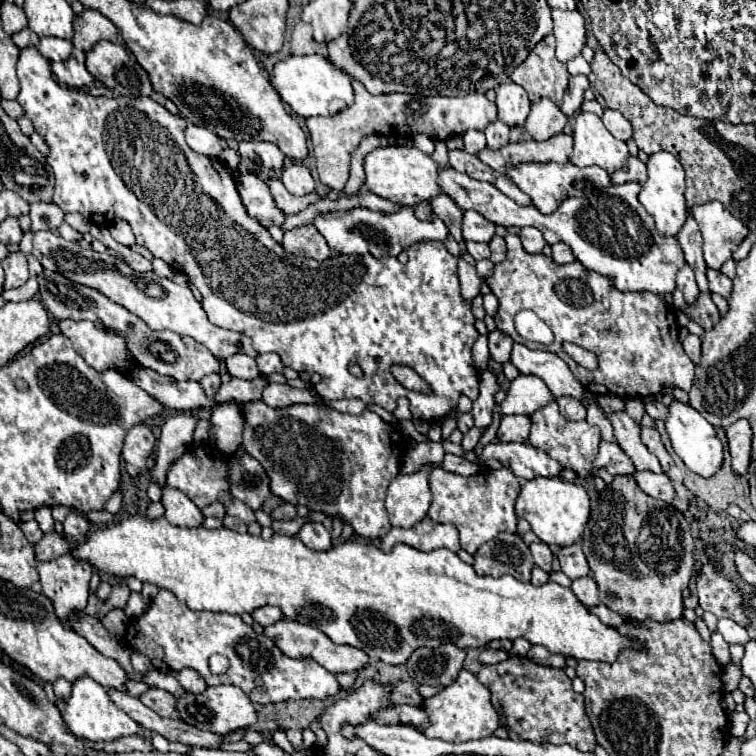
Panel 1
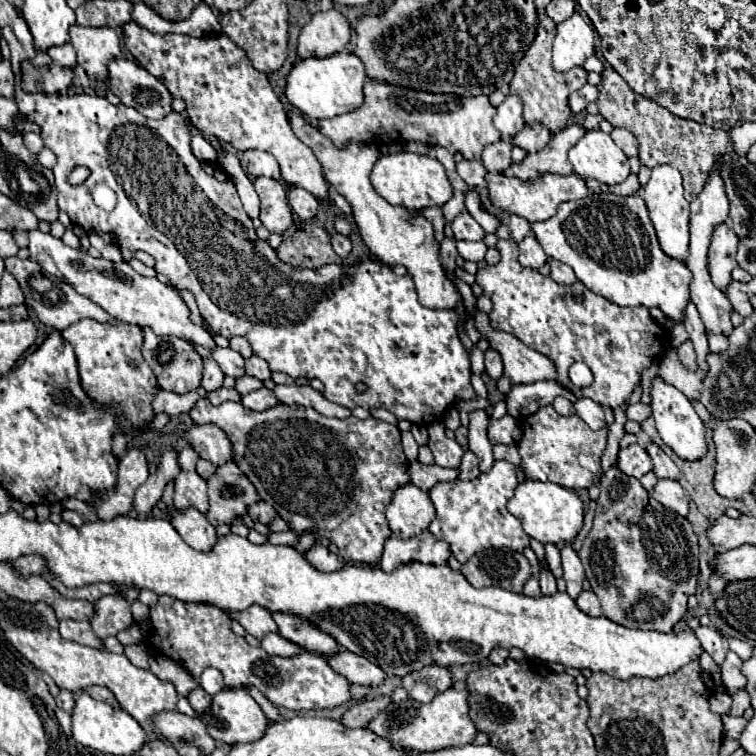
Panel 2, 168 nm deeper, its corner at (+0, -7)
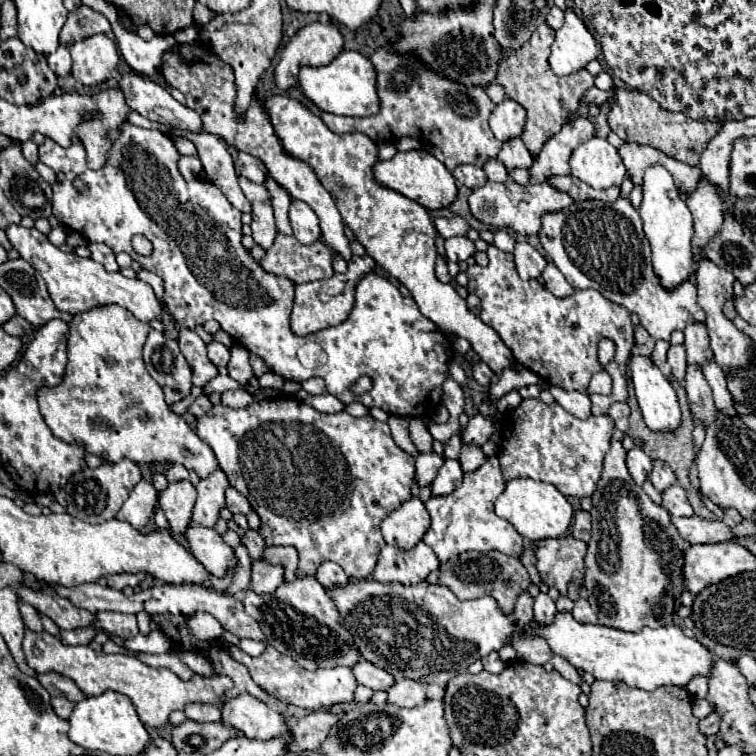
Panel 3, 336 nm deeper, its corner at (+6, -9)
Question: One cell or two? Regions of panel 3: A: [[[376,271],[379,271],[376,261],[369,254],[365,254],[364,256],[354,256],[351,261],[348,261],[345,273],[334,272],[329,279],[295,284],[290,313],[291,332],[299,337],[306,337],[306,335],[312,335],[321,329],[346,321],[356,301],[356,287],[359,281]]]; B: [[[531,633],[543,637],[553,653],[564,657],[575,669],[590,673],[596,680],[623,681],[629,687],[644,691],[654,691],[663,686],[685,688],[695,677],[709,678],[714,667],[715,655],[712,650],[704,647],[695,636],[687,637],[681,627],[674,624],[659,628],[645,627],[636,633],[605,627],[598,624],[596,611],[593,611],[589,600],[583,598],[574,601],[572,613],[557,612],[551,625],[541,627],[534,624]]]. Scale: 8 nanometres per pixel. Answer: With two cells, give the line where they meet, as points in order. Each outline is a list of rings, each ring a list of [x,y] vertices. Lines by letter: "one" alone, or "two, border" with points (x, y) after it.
A: one
B: two, border (572, 613), (572, 616), (580, 622), (597, 624)

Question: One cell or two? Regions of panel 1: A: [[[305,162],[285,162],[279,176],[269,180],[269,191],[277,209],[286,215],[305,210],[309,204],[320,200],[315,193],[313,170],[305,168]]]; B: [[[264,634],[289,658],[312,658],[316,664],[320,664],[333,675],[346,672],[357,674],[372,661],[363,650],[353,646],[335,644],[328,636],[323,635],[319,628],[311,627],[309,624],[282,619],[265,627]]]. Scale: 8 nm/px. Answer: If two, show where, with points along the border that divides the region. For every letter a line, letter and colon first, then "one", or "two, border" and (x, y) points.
A: two, border (279, 176), (284, 187), (294, 195), (314, 192)
B: one

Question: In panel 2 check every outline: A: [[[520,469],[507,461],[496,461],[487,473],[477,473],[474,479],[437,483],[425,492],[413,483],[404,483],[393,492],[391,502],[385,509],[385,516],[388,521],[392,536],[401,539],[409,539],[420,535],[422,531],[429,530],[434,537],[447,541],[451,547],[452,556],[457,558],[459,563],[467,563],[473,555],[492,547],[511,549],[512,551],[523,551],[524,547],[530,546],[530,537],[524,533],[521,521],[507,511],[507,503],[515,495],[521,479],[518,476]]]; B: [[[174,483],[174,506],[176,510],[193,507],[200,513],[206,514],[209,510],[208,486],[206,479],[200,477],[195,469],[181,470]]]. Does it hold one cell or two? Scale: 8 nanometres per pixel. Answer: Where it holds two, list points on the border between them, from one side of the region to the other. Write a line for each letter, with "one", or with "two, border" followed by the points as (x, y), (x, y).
A: two, border (428, 492), (427, 494), (435, 510), (435, 516), (428, 525), (428, 529)
B: one

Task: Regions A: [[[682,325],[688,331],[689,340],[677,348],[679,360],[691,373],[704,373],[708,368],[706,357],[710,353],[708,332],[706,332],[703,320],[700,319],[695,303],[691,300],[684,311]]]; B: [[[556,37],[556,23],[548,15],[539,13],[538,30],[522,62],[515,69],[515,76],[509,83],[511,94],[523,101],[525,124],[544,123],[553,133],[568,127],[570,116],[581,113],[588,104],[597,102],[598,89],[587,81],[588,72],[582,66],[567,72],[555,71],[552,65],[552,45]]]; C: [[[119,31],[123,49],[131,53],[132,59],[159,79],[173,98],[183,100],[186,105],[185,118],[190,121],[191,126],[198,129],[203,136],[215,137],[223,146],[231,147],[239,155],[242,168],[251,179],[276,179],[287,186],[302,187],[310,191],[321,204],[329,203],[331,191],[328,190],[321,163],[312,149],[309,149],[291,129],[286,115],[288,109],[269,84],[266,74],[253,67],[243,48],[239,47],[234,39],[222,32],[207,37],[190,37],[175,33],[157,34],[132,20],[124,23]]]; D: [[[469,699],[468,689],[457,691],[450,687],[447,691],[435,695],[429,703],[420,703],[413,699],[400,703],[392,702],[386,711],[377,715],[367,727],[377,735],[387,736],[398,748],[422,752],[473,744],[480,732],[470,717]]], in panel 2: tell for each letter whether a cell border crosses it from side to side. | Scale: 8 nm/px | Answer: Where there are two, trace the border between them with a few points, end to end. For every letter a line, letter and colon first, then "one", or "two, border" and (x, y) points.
A: two, border (689, 340), (695, 351), (696, 363), (700, 372)
B: two, border (587, 83), (577, 88), (567, 97), (567, 105), (571, 114)
C: two, border (237, 153), (247, 149), (258, 149), (268, 152), (278, 163), (280, 177), (283, 181)
D: one

